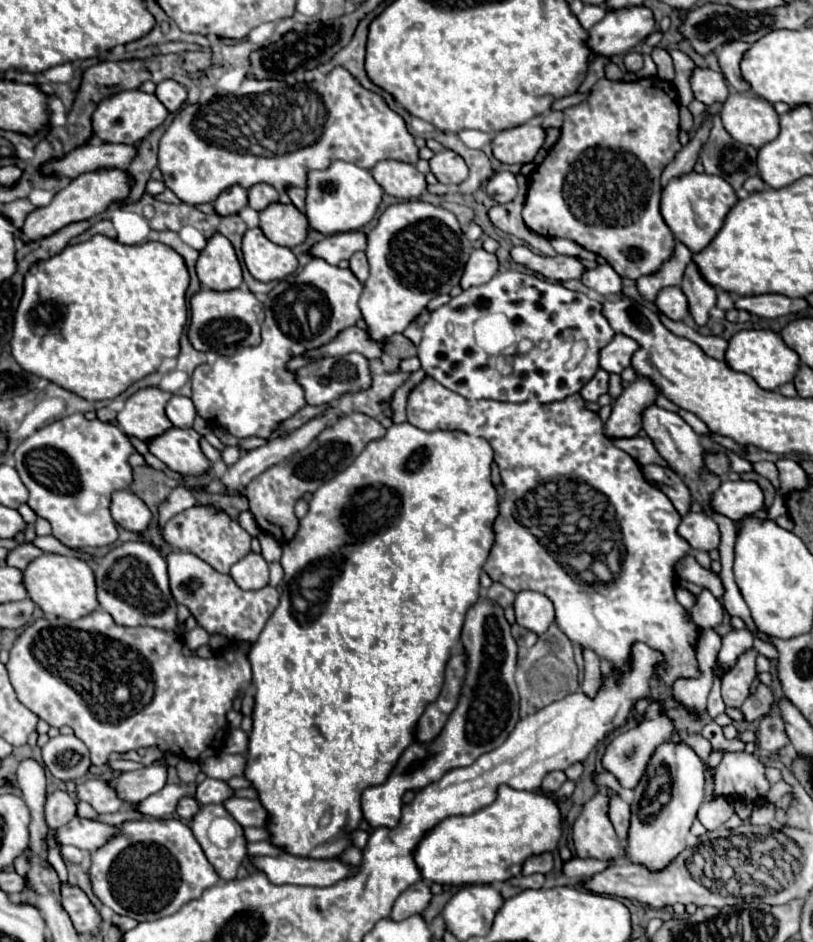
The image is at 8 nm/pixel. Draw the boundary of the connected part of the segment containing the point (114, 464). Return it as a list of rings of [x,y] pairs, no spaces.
[[[83,414],[61,418],[23,440],[13,456],[15,470],[29,490],[29,506],[37,516],[49,520],[53,536],[69,548],[109,546],[117,540],[117,526],[111,518],[111,494],[129,490],[133,470],[129,456],[135,454],[129,436],[115,424],[87,420]]]

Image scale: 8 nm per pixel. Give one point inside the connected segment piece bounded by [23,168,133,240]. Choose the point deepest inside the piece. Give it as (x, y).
(88, 195)

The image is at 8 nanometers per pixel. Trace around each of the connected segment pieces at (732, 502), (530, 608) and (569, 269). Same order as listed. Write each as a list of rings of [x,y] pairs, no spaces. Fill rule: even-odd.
[[[723,480],[711,498],[711,508],[719,514],[729,516],[731,520],[739,520],[745,514],[753,514],[761,510],[763,490],[757,482],[749,480]]]
[[[519,592],[515,596],[515,620],[521,628],[543,634],[553,624],[553,602],[537,592]]]
[[[515,246],[511,250],[511,256],[515,262],[527,266],[529,270],[533,270],[537,274],[543,274],[545,278],[549,278],[553,282],[581,278],[587,272],[583,262],[579,258],[573,258],[573,256],[555,256],[555,258],[537,256],[525,246]]]

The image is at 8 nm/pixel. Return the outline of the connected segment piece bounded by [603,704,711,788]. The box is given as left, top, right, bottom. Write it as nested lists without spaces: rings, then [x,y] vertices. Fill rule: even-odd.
[[[651,704],[647,708],[647,714],[645,714],[645,720],[637,726],[633,726],[631,730],[615,736],[609,746],[607,746],[607,752],[603,756],[603,766],[617,776],[617,780],[621,782],[623,788],[633,788],[637,786],[641,774],[645,772],[645,766],[649,762],[649,754],[653,754],[653,750],[661,744],[661,742],[667,742],[667,740],[673,740],[673,742],[689,742],[689,746],[693,746],[693,750],[697,752],[697,756],[707,762],[709,754],[711,754],[711,744],[701,736],[701,734],[679,734],[675,728],[673,728],[673,722],[661,714],[661,708],[659,704]]]

